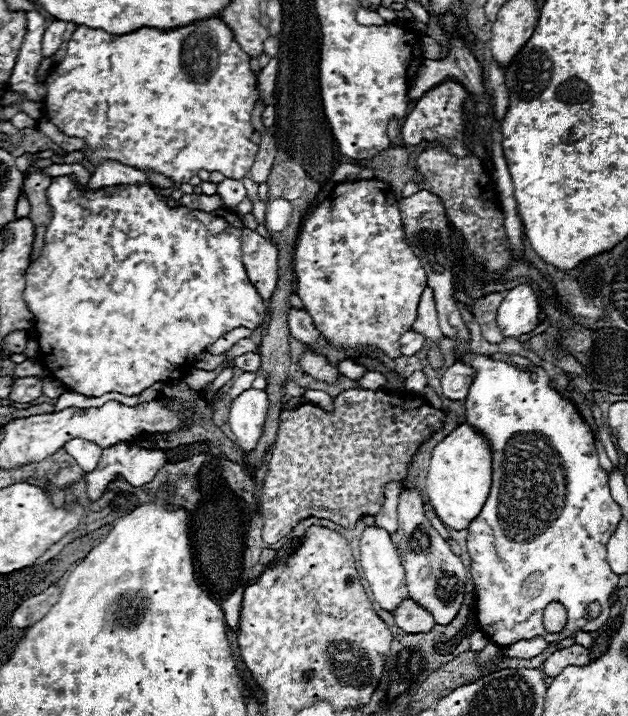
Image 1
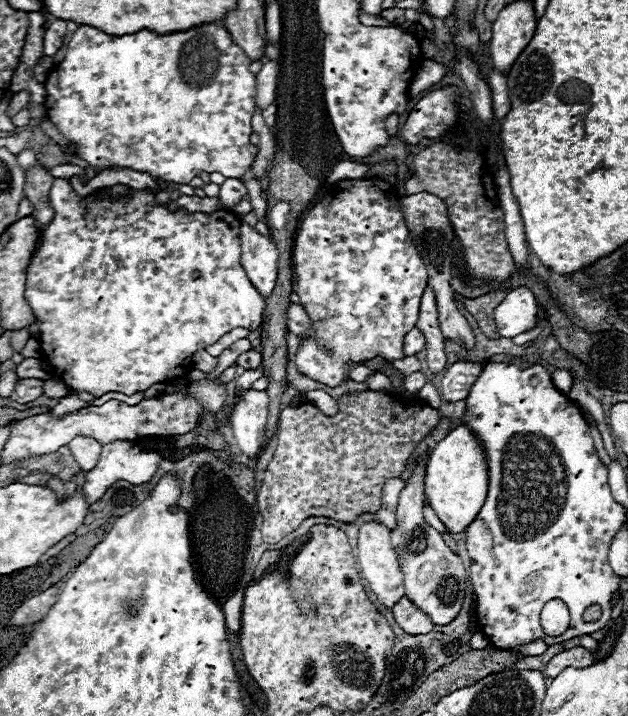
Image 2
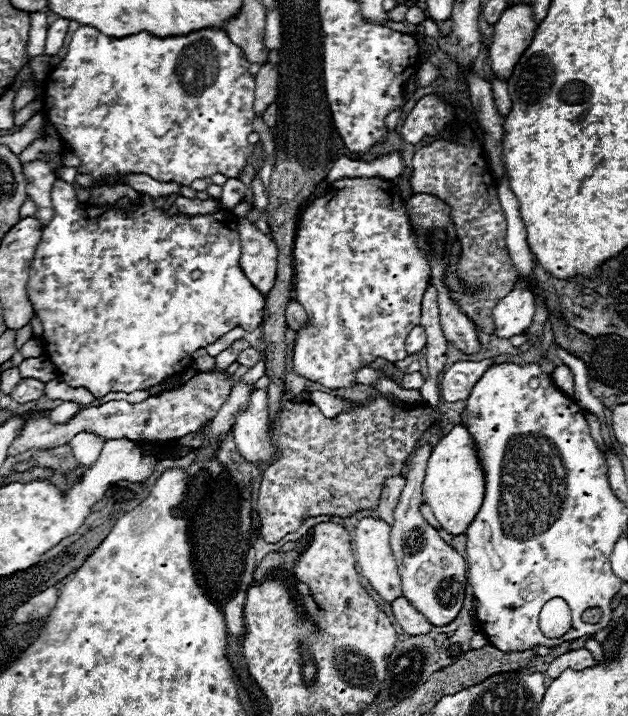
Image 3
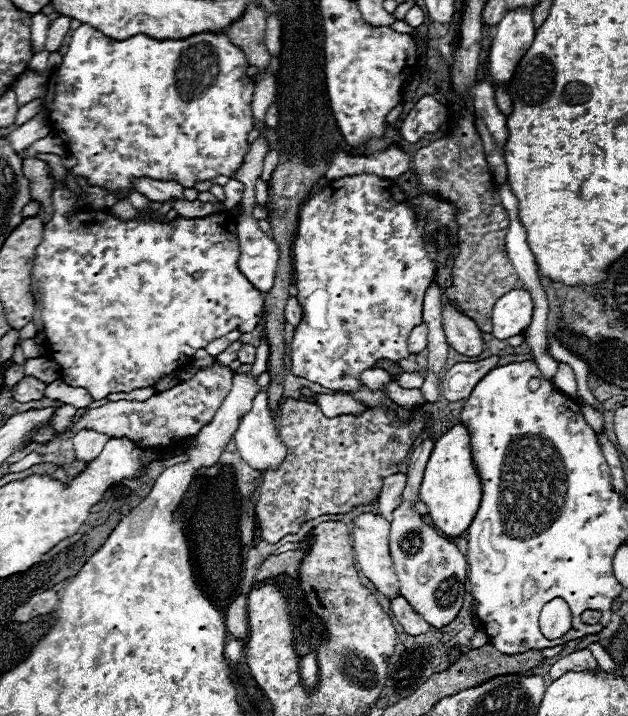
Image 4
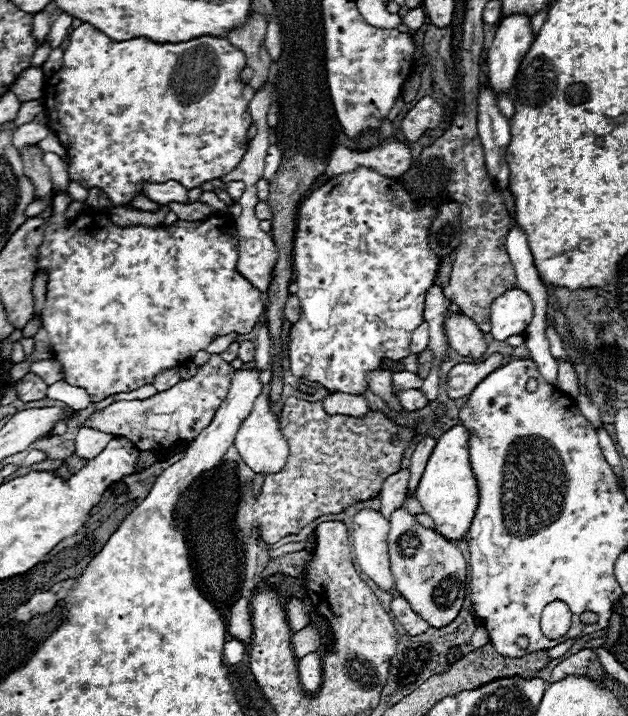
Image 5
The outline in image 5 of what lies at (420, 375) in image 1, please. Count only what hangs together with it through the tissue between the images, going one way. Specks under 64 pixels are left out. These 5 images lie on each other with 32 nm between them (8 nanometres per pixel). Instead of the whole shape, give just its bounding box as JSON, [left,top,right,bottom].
[392,372,422,390]

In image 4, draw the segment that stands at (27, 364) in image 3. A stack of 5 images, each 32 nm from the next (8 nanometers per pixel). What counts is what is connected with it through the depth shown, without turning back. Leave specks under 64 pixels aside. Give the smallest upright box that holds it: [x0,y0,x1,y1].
[24,358,62,384]

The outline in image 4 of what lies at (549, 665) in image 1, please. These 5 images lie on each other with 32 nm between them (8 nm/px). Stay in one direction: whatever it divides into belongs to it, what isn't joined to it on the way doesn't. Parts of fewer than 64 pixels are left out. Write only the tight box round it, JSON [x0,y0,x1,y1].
[550,650,598,680]

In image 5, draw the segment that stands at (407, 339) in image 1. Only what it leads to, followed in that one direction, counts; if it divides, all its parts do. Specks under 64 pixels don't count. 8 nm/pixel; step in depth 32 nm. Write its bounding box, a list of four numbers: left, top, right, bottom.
[410,324,430,354]

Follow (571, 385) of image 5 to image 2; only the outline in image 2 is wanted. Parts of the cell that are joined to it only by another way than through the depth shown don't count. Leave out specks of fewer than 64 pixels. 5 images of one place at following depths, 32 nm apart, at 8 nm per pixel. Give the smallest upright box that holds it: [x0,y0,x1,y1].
[552,368,572,394]

